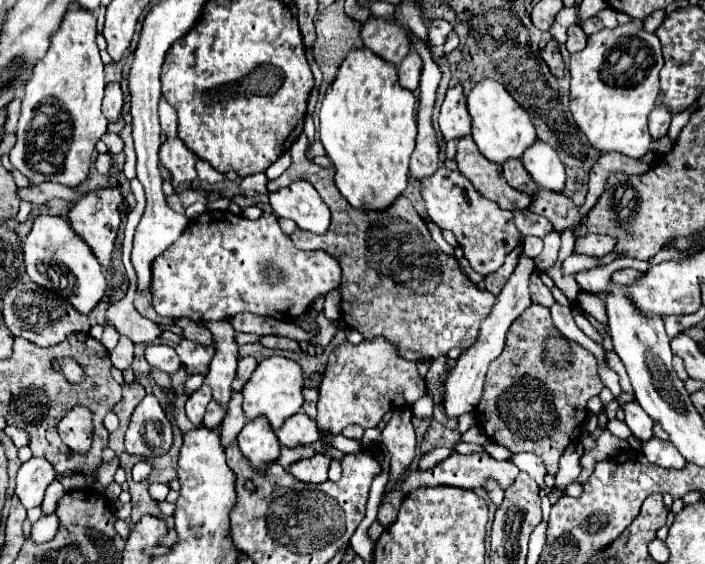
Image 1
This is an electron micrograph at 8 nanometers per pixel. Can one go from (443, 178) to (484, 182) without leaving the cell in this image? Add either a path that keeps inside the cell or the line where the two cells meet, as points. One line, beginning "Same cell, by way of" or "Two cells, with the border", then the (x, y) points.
Two cells, with the border (458, 171), (465, 178), (468, 178), (483, 196), (496, 202), (499, 208), (510, 210), (514, 213)

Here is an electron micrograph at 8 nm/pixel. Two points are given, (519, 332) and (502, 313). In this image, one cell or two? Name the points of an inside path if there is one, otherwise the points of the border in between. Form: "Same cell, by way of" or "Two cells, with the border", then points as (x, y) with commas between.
Two cells, with the border (480, 402), (489, 366), (492, 361), (495, 361), (501, 355), (511, 324), (533, 303)

